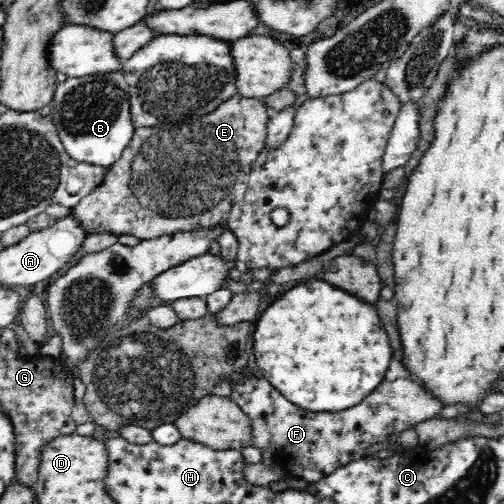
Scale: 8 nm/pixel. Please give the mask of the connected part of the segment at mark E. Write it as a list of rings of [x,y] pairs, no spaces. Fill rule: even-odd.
[[[236,93],[224,100],[211,114],[192,117],[177,123],[135,129],[131,144],[120,159],[107,167],[103,182],[71,209],[70,215],[80,221],[88,235],[104,233],[132,235],[141,241],[174,234],[180,230],[198,230],[214,224],[225,224],[231,208],[243,199],[248,189],[252,164],[265,148],[270,114],[261,98]]]

